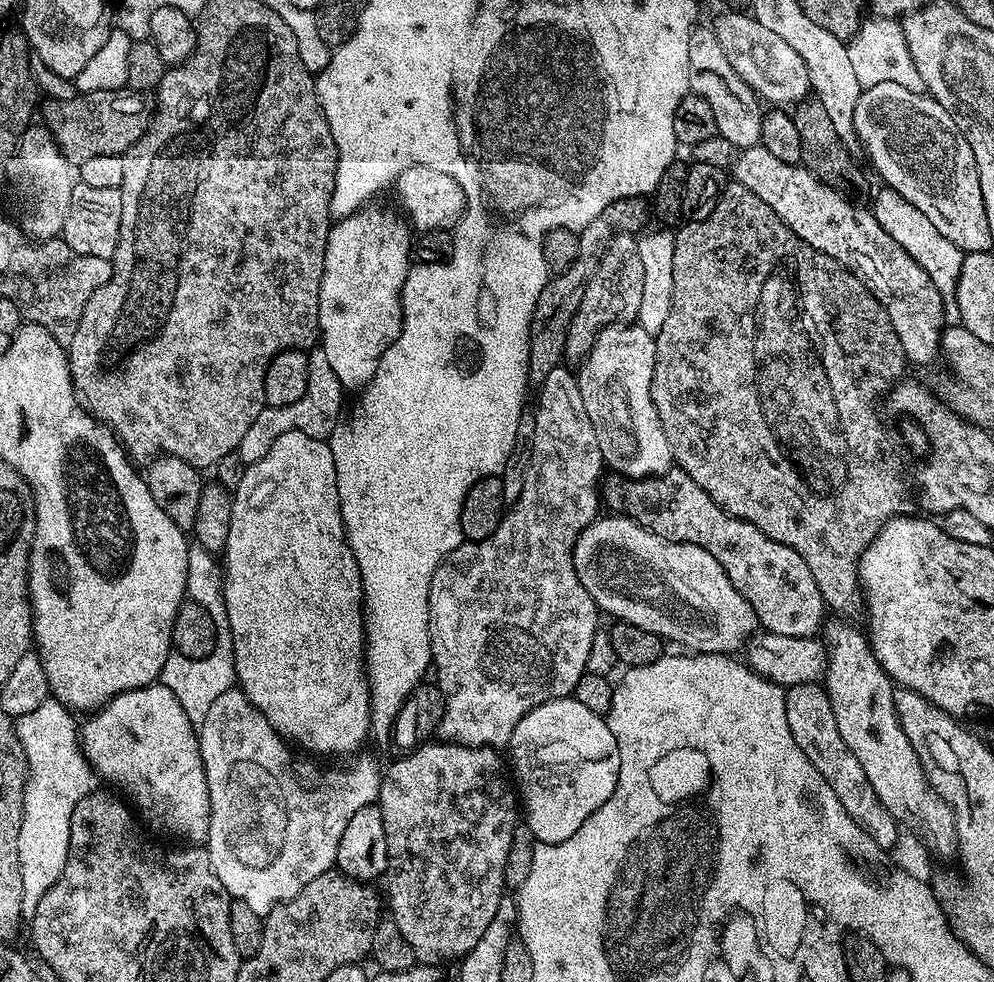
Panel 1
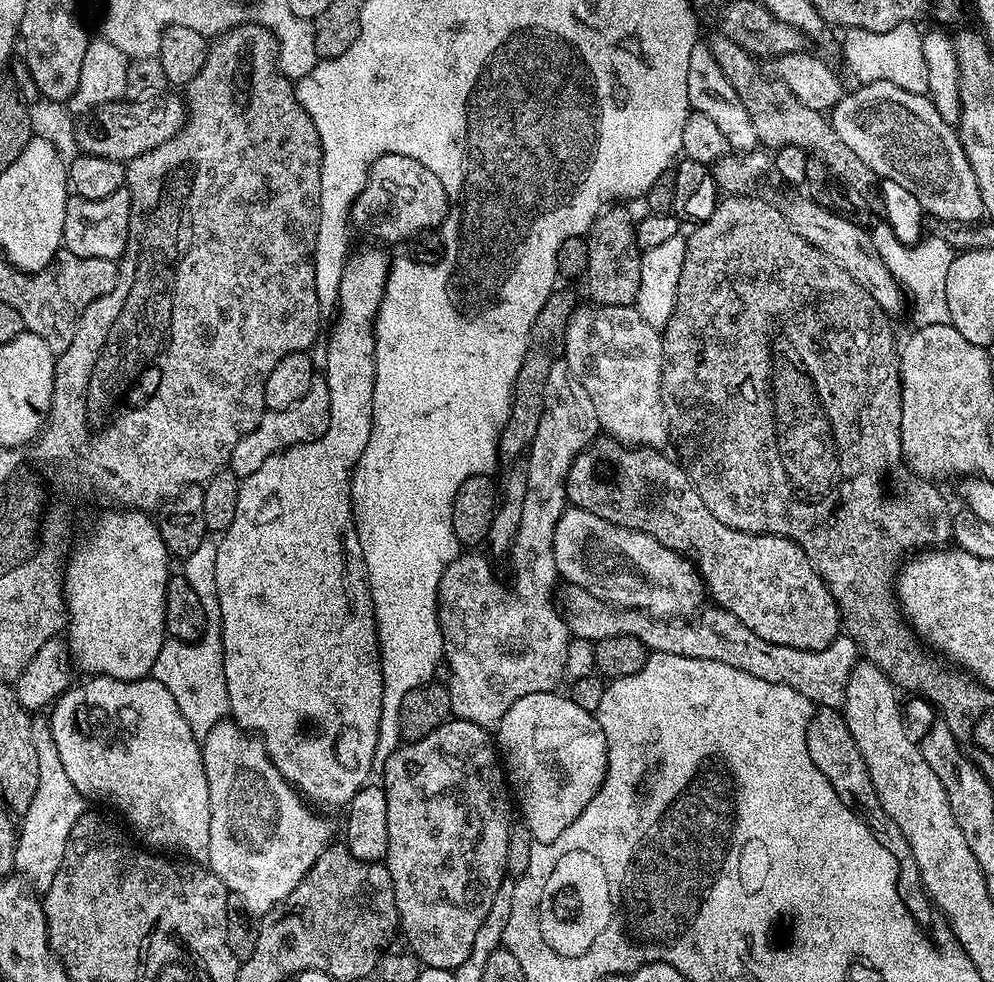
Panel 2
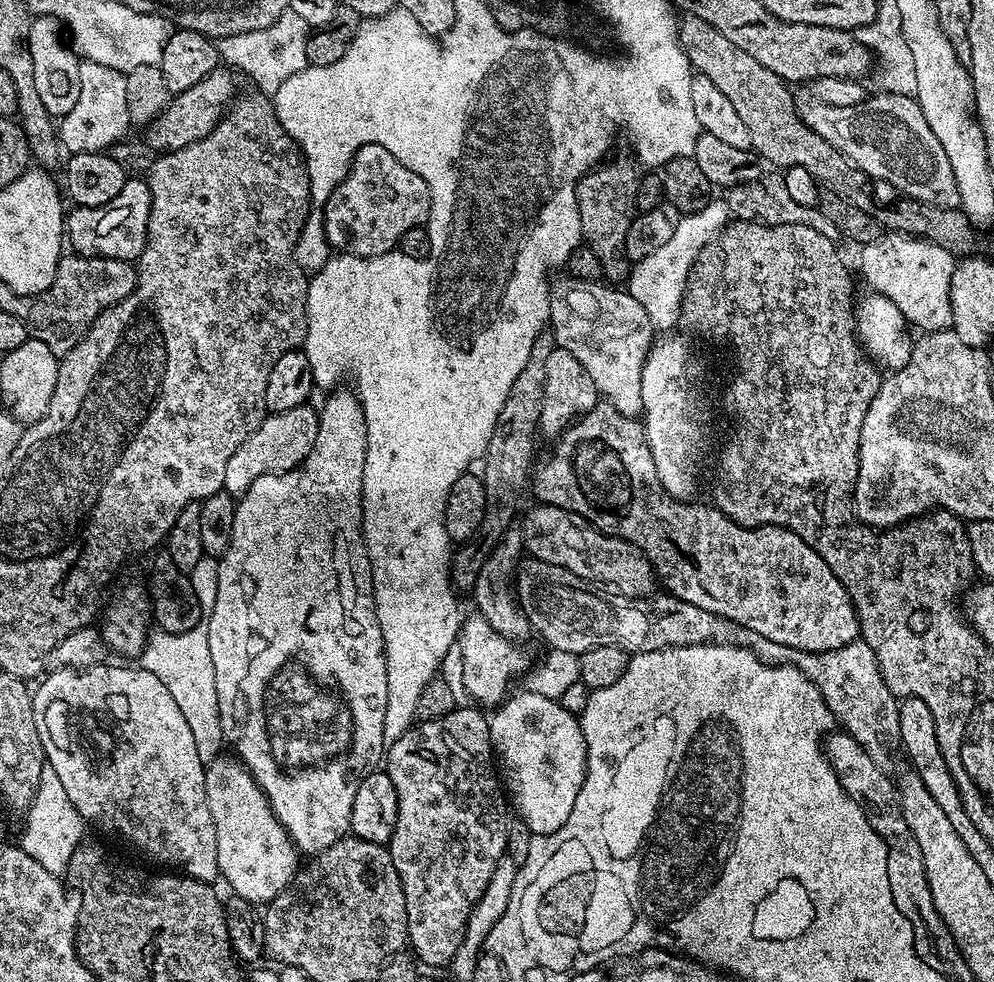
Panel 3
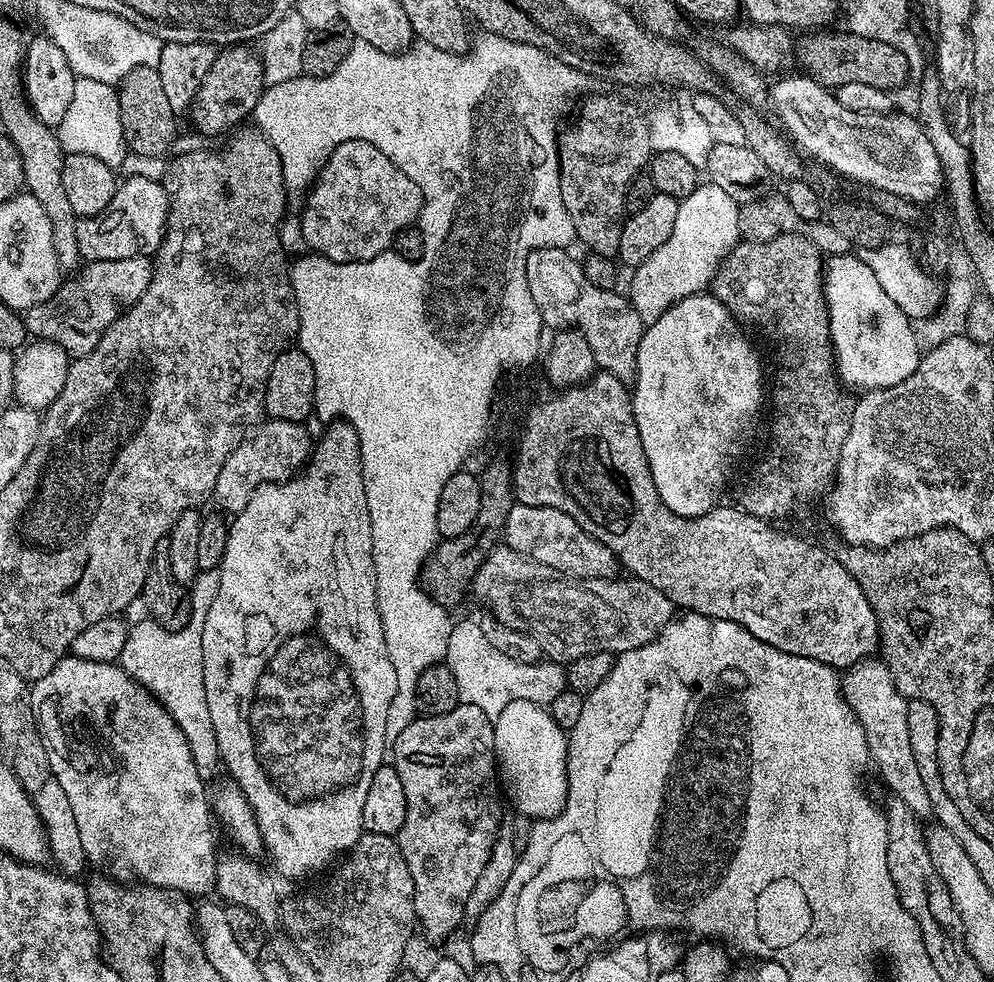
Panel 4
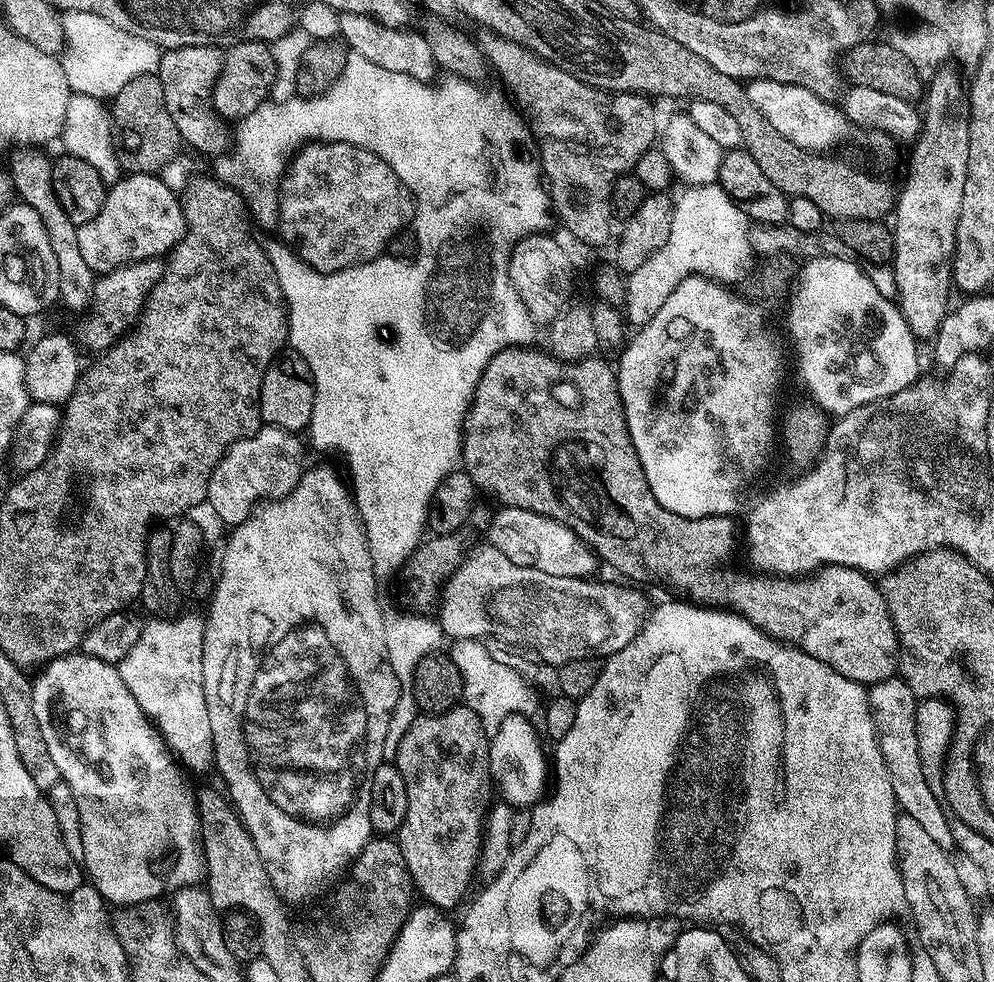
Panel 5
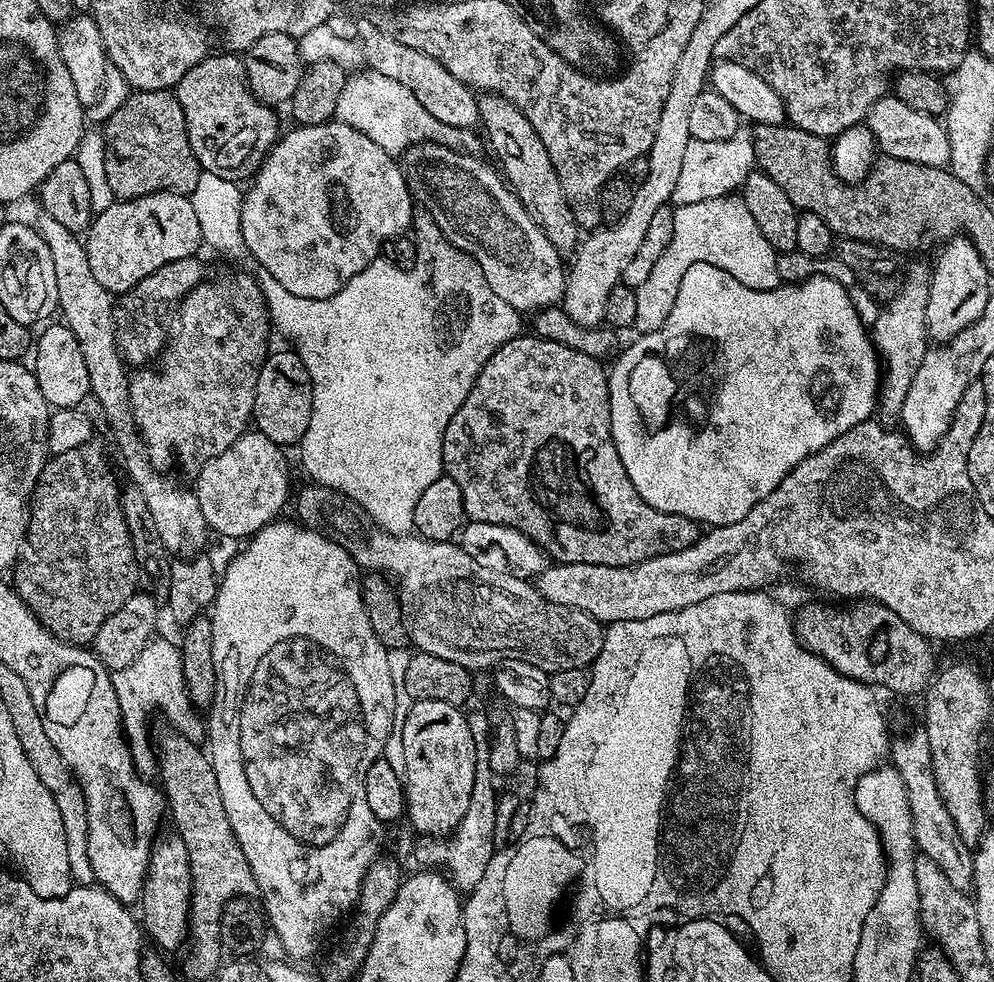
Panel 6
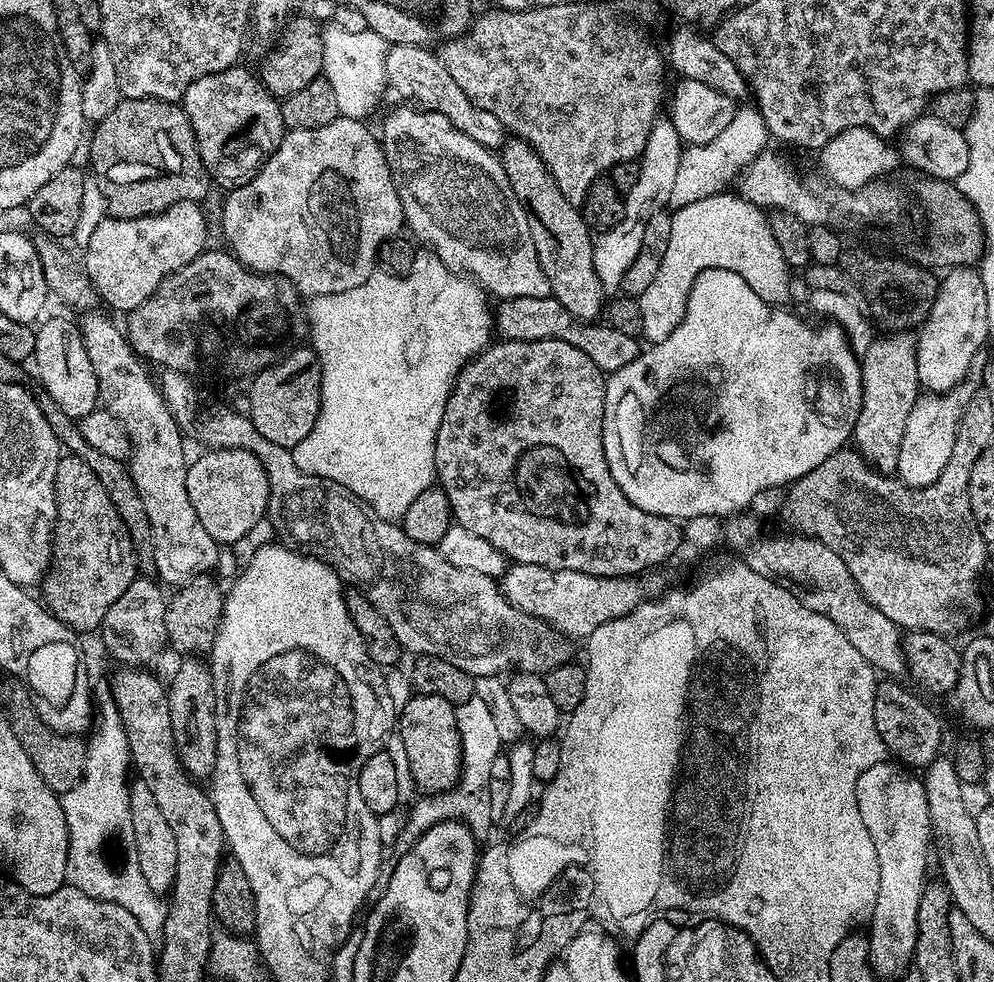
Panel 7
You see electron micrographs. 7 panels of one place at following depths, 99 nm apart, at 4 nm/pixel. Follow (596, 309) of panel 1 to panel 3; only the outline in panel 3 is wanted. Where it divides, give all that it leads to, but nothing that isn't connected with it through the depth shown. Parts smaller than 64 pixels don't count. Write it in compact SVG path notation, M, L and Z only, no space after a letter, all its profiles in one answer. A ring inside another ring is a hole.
M624 156L611 160L601 163L581 176L576 184L576 201L582 222L580 234L583 243L590 250L594 250L594 254L598 254L598 262L602 262L604 271L603 279L608 282L624 282L627 281L630 271L630 261L626 254L626 234L630 231L630 222L638 215L636 210L638 164L635 159L627 160Z

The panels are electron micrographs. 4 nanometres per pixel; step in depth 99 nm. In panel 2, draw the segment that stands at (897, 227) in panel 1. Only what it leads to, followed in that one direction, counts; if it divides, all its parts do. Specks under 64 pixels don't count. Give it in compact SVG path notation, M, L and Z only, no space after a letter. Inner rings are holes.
M879 222L870 232L875 252L882 258L897 283L907 291L911 301L914 300L912 318L917 327L926 325L944 325L950 323L946 304L946 277L956 255L941 235L923 237L915 245L904 245L898 242L888 223Z

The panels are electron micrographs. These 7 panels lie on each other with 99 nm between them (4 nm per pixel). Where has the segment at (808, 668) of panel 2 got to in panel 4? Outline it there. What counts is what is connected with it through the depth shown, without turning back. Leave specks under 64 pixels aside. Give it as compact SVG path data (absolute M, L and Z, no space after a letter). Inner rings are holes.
M497 546L489 552L488 556L482 562L482 566L478 570L478 574L472 580L472 587L470 589L471 595L477 596L494 615L497 616L497 621L500 624L510 626L519 632L526 632L529 636L534 638L536 647L540 649L541 653L549 661L557 661L566 666L574 658L582 658L582 654L590 654L591 652L611 652L619 654L621 652L629 652L638 646L646 646L655 636L671 624L674 617L677 615L678 609L672 603L670 598L666 598L666 594L662 594L662 590L654 590L654 586L650 586L646 582L637 580L635 578L624 578L628 580L620 580L621 578L609 578L606 580L582 580L579 576L566 576L561 574L558 570L554 570L550 566L542 566L542 562L534 562L530 558L526 558L522 554L518 554L512 548L507 546ZM869 658L853 664L842 676L844 701L852 708L862 730L866 734L866 746L871 763L876 763L884 784L891 795L902 798L915 816L921 818L933 815L929 781L920 773L920 764L916 761L916 748L912 745L912 724L908 721L909 701L894 686L890 670L876 658Z

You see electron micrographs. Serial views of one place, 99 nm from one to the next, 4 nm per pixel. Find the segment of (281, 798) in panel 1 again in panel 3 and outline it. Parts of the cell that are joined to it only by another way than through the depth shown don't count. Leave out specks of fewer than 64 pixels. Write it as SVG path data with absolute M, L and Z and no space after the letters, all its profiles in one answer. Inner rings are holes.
M219 755L208 762L204 770L206 802L210 806L210 818L214 818L220 876L235 895L264 906L295 881L298 849L274 814L252 771L239 759L229 756Z

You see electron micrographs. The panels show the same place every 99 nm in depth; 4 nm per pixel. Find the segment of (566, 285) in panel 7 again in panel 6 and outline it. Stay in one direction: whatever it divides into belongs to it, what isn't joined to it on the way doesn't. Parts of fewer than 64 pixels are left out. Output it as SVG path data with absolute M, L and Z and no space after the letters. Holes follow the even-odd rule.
M480 92L476 101L481 125L486 128L490 146L500 159L499 171L508 181L512 193L520 199L530 218L534 218L536 225L544 231L546 238L550 238L557 251L561 254L571 253L582 239L582 229L574 222L574 214L570 214L566 194L562 194L562 182L558 182L554 162L550 162L550 154L538 132L513 103L496 92Z

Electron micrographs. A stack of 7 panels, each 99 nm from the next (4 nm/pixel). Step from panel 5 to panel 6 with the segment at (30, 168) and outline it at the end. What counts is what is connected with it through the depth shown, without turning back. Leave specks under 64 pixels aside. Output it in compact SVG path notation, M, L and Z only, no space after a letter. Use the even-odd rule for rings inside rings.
M41 215L39 219L39 234L45 240L46 246L50 248L50 255L54 260L55 281L58 286L58 312L62 317L63 323L67 324L70 330L74 330L74 338L78 338L78 346L82 346L82 358L86 358L86 374L90 374L91 399L93 401L96 399L100 403L101 410L110 419L122 425L116 430L116 440L120 446L121 454L124 455L124 468L128 471L127 479L131 483L136 484L138 490L142 490L146 503L150 505L150 514L153 515L154 522L158 525L158 534L162 534L162 542L168 547L169 553L179 554L184 558L203 553L205 551L204 543L207 542L208 536L210 537L210 529L206 518L202 518L202 506L198 506L198 498L195 491L191 487L176 488L175 482L170 477L164 476L168 474L154 467L152 461L148 459L148 453L139 432L136 431L133 425L130 425L132 420L128 406L130 372L129 369L124 369L126 360L122 355L121 345L118 343L113 293L106 291L99 284L98 278L94 278L94 273L90 270L88 255L84 249L84 240L77 233L66 230L66 226L62 226L62 222L54 222L54 218Z

